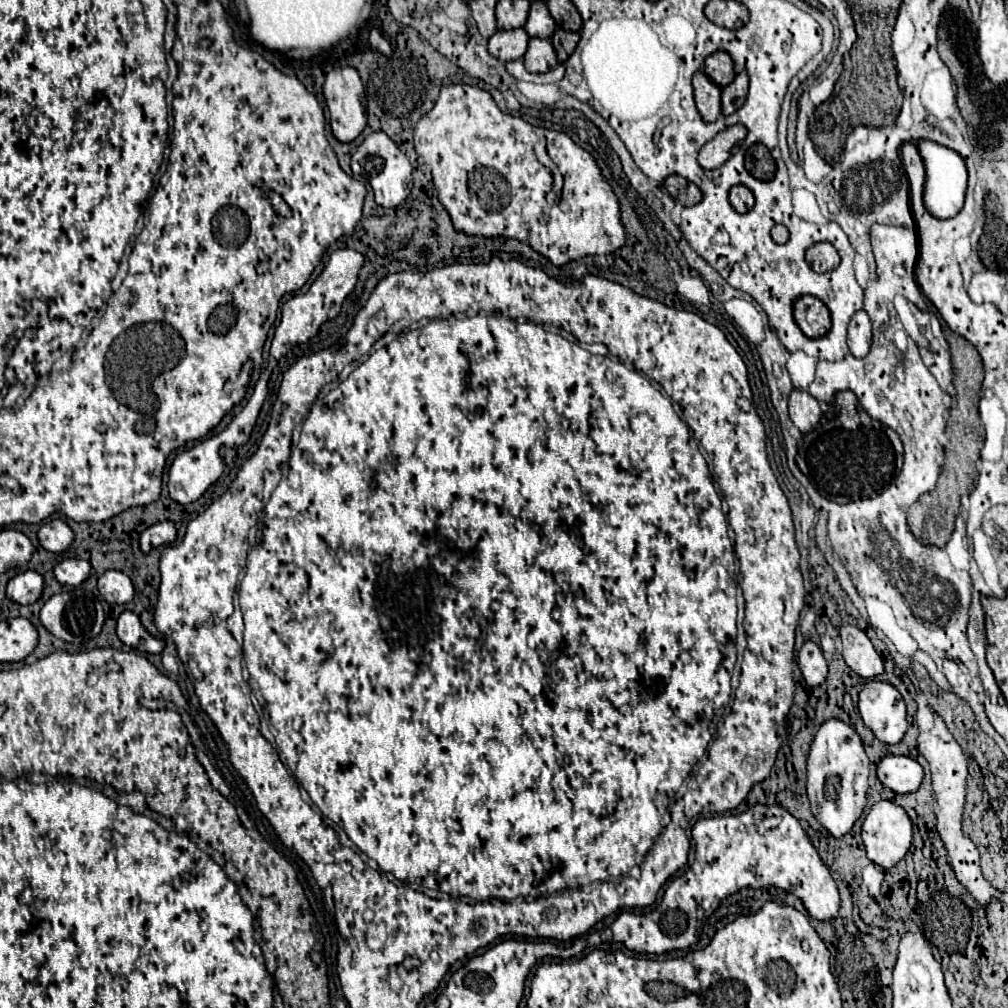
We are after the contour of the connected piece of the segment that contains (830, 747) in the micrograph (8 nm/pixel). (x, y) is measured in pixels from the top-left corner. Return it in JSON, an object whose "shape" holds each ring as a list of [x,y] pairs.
{"shape":[[[828,719],[818,729],[810,745],[806,787],[814,817],[830,831],[830,835],[846,835],[854,821],[862,815],[868,791],[868,767],[870,763],[862,745],[862,737],[852,725],[840,719]]]}

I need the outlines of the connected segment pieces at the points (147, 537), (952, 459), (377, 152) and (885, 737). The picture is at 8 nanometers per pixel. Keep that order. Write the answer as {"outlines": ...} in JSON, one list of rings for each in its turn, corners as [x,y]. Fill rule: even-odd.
{"outlines":[[[[164,521],[164,523],[156,523],[152,527],[148,527],[146,531],[140,533],[140,549],[142,553],[150,553],[154,547],[160,545],[168,545],[176,541],[176,527],[172,521]]],[[[946,331],[946,339],[950,343],[952,367],[954,367],[954,405],[950,408],[949,419],[946,424],[948,441],[945,445],[944,464],[940,473],[936,489],[922,495],[910,509],[908,509],[908,527],[912,535],[924,545],[944,547],[954,531],[956,513],[960,507],[961,497],[968,495],[973,489],[978,471],[976,463],[980,459],[980,449],[984,445],[985,430],[982,425],[972,425],[970,421],[978,419],[978,400],[981,396],[984,367],[978,359],[978,351],[960,335]]],[[[384,131],[370,133],[358,145],[356,153],[352,155],[350,167],[352,167],[354,173],[364,175],[370,181],[370,185],[374,189],[374,199],[382,207],[396,207],[410,195],[410,189],[412,189],[412,165],[408,161],[408,157],[398,149],[398,145]]],[[[868,681],[860,691],[858,703],[864,725],[886,745],[896,745],[908,731],[906,705],[890,683]]]]}

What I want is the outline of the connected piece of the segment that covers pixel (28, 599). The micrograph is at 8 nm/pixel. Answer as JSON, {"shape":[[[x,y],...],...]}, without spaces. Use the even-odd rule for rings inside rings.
{"shape":[[[24,571],[8,581],[6,597],[16,603],[28,605],[38,601],[38,597],[42,595],[42,589],[44,589],[42,575],[38,575],[36,571]]]}

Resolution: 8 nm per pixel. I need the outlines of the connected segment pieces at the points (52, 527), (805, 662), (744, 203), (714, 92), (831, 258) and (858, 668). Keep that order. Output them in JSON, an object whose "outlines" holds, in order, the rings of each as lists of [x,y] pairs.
{"outlines":[[[[54,519],[40,527],[38,541],[46,551],[60,553],[60,551],[68,549],[68,545],[74,541],[74,533],[62,519]]],[[[806,641],[802,645],[802,649],[798,653],[798,667],[810,687],[822,685],[828,675],[828,663],[822,655],[822,649],[812,641]]],[[[732,187],[730,189],[730,203],[738,213],[748,213],[754,207],[754,195],[748,187]]],[[[698,71],[692,79],[696,107],[706,121],[716,121],[722,115],[722,87],[716,85],[704,71]]],[[[814,243],[806,251],[806,263],[816,271],[816,273],[828,273],[840,265],[840,257],[836,249],[830,243]]],[[[844,625],[840,629],[842,639],[842,655],[852,671],[856,671],[860,677],[870,679],[880,673],[884,673],[884,661],[876,653],[874,645],[866,637],[866,633],[854,625]]]]}

